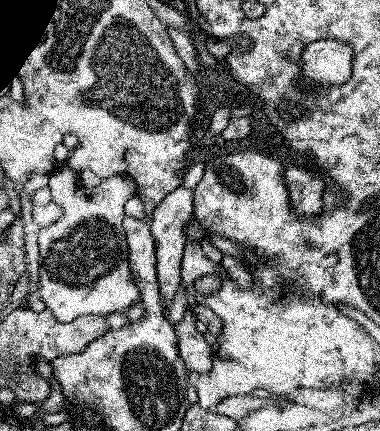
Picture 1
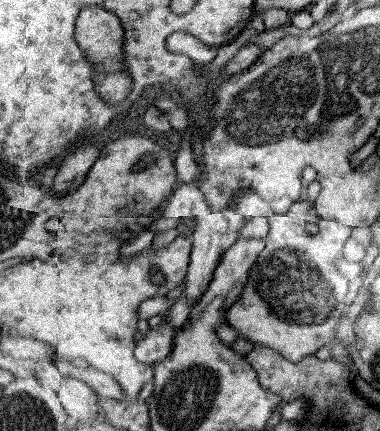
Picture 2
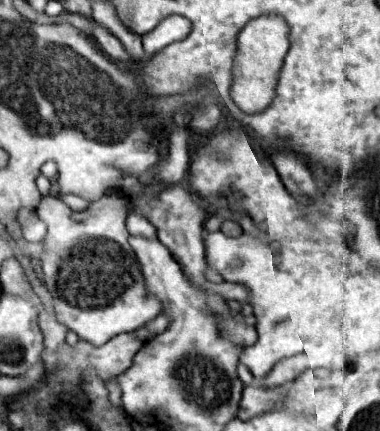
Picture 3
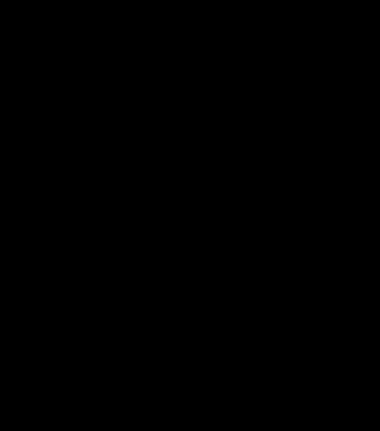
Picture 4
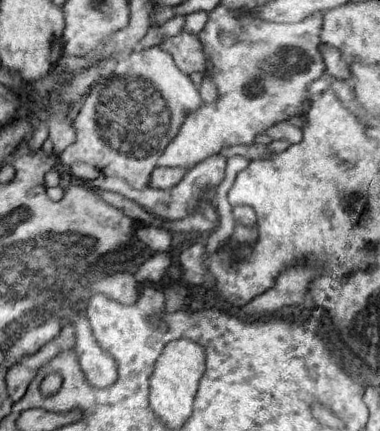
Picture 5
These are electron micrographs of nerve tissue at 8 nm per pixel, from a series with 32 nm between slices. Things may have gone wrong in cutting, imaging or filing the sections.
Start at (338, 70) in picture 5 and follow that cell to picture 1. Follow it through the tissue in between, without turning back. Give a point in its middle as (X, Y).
(214, 428)

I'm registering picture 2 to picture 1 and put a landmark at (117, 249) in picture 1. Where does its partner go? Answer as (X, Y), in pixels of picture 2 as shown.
(259, 274)

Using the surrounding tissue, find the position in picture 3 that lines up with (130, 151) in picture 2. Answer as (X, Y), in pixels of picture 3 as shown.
(233, 143)

